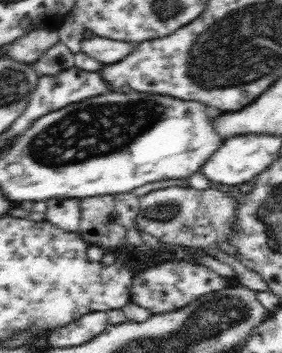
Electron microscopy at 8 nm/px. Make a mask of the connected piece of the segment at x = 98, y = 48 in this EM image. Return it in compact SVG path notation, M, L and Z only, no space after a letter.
M95 35L91 39L82 39L81 50L99 63L113 64L119 62L134 51L134 43L111 40Z

